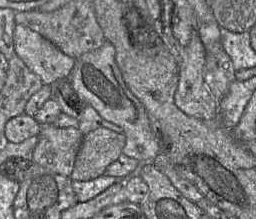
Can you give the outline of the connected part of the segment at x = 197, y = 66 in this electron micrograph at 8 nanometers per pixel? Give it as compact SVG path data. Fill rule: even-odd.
M194 33L183 49L175 105L187 116L211 120L217 117L218 103L210 93L204 79L205 47Z

